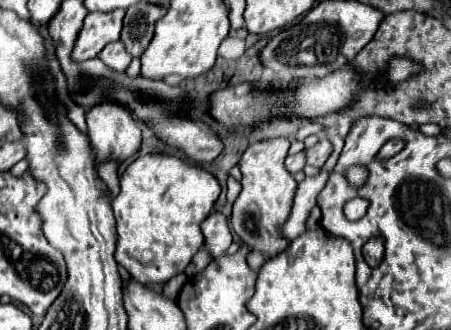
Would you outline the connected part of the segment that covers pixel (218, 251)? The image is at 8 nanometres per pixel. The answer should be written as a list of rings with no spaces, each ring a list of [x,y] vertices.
[[[212,212],[202,222],[202,234],[204,234],[204,246],[212,258],[220,258],[222,254],[226,254],[226,250],[232,244],[232,232],[228,228],[228,222],[218,212]]]

